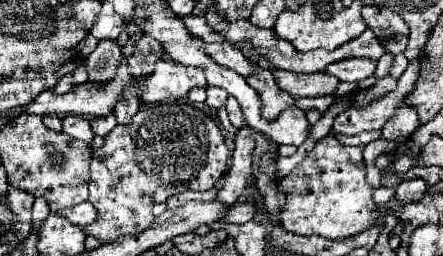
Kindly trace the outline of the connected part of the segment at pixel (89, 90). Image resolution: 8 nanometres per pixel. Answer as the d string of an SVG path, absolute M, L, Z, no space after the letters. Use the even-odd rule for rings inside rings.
M122 61L122 65L118 67L116 79L112 79L106 87L98 89L92 83L84 83L80 87L74 87L66 95L54 95L52 91L44 91L42 95L38 95L38 99L26 105L26 113L28 115L56 113L58 117L64 117L70 113L88 115L88 117L108 115L114 109L118 95L122 95L122 91L126 91L130 85L134 85L134 79L130 77L130 69L126 61Z

